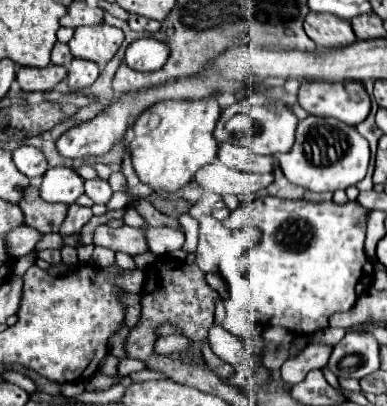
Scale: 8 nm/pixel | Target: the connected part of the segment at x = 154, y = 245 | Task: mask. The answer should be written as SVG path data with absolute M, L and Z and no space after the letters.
M146 228L148 250L156 256L164 256L172 250L180 250L184 244L184 234L172 228Z

